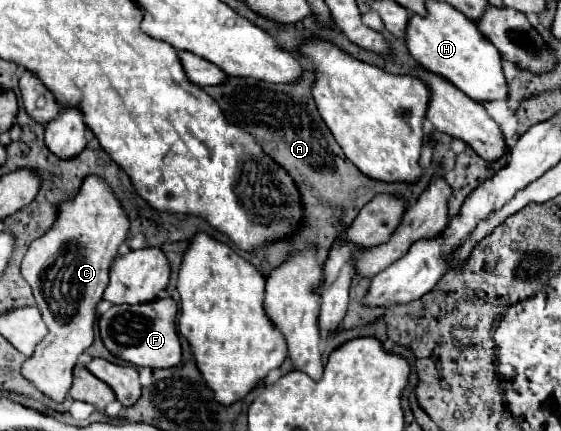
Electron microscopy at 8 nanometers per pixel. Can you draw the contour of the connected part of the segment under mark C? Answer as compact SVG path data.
M87 177L79 193L75 195L75 199L59 207L59 217L53 229L47 231L43 237L35 239L27 255L23 257L21 275L33 289L33 297L37 301L37 307L41 311L41 317L49 333L35 347L35 353L21 365L21 375L55 403L61 403L67 397L71 389L71 371L77 365L79 355L93 343L95 305L103 297L103 291L109 283L109 267L113 259L119 257L117 247L127 239L127 231L129 231L129 219L123 213L123 207L119 205L119 201L111 197L111 189L107 189L107 185L99 181L99 177Z

